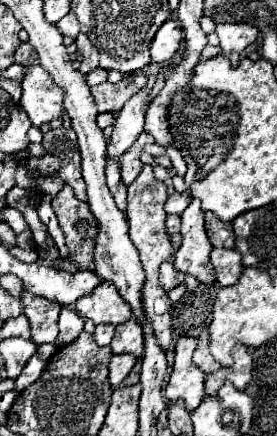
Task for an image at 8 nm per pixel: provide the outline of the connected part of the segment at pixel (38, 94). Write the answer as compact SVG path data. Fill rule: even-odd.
M29 65L21 79L21 109L29 115L35 127L49 123L63 113L63 93L53 85L53 79L39 65Z

